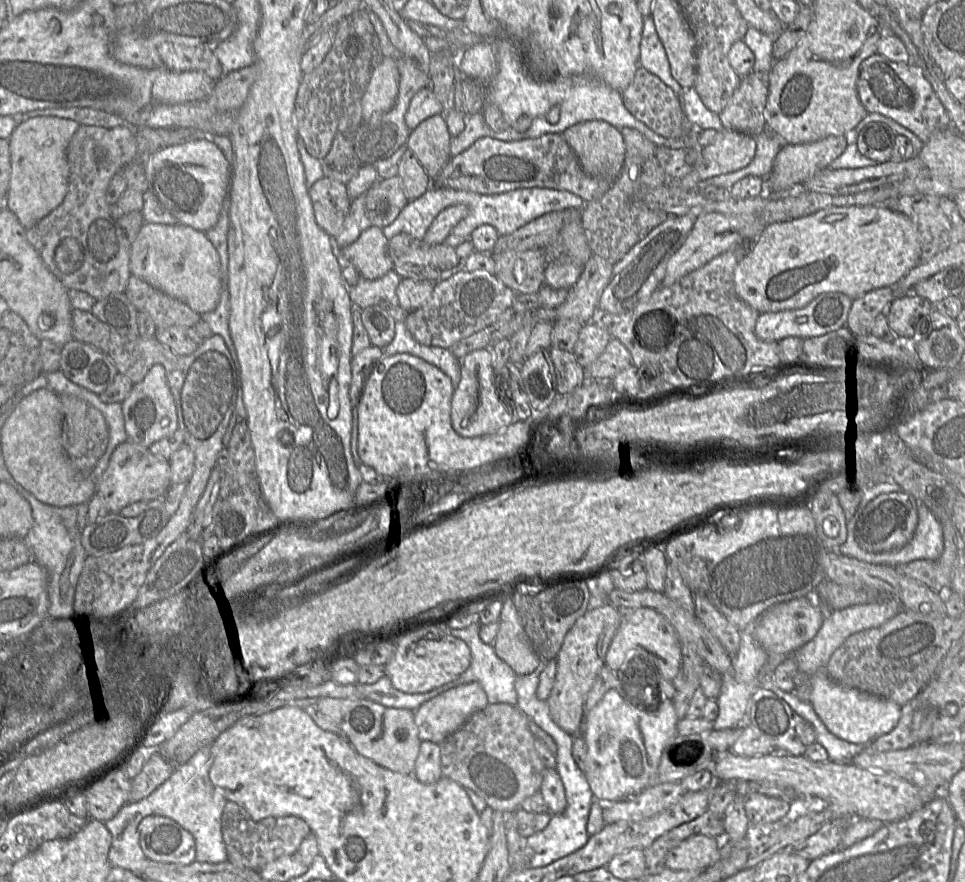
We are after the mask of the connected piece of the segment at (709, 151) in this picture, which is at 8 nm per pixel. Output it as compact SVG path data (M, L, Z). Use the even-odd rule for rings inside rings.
M724 128L711 144L698 150L700 156L691 174L705 181L746 167L755 156L756 140L748 133Z

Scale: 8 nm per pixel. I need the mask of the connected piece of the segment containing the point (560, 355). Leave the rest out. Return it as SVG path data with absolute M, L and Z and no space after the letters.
M551 346L549 353L554 365L555 390L558 395L568 394L582 385L585 369L578 364L572 352Z

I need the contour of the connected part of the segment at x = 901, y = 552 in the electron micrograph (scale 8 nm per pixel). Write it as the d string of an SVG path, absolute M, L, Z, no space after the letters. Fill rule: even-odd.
M882 483L866 491L861 502L858 505L858 508L854 516L850 520L847 520L846 522L846 530L847 530L846 541L837 549L837 552L841 555L848 556L865 563L885 565L890 567L896 567L898 565L907 564L916 560L937 561L941 557L944 551L943 528L937 517L933 514L933 512L928 508L926 504L922 502L918 502L918 524L915 533L913 535L913 538L904 547L881 553L870 553L863 550L858 545L855 538L855 527L859 517L861 516L867 504L882 494L899 492L901 490L902 488L897 483Z

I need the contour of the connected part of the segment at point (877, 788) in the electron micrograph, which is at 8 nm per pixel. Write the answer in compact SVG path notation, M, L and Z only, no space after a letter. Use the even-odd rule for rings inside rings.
M731 750L720 752L715 757L715 762L711 764L709 771L713 777L720 781L729 779L772 781L793 788L800 796L822 799L836 814L849 814L860 818L878 819L884 823L903 820L925 805L919 788L895 774L863 769L852 763L814 762L804 755L794 756L779 751L750 757L738 756Z

